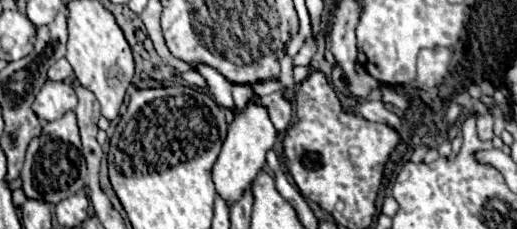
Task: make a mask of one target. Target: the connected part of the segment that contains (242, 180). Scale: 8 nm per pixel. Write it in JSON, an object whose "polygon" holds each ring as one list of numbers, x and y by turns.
{"polygon":[[253,95,245,109,235,111,235,119,229,125,227,139,223,141,221,153,213,165,213,183,217,187,217,193,231,205,237,201,243,191,253,183,255,175,263,169,265,165,265,155,269,149,273,149,273,143,277,139,277,131,269,119,267,107,259,103,259,97]]}

